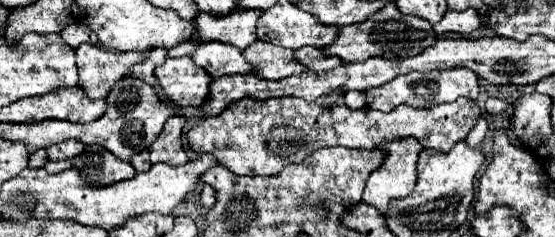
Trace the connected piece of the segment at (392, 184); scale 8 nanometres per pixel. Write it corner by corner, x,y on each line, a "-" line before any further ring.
395,139
395,141
389,141
389,143
381,143
379,147
387,151
387,157
385,157
383,165
369,175
367,187
365,187
365,193
363,193
363,203
379,209
385,217
385,211
389,209
389,203
393,199
407,197
407,193
413,191
415,181
417,181
415,165
417,165
417,155
421,151
421,145
415,139

